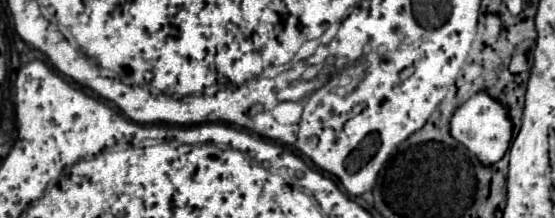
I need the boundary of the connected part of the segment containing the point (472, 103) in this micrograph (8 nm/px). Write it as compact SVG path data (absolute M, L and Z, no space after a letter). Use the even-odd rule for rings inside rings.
M478 92L466 104L462 104L454 112L450 124L452 124L452 130L450 130L452 136L458 142L462 142L470 152L474 152L476 158L484 166L490 166L490 164L498 162L506 154L506 150L510 146L510 140L512 140L512 122L508 120L508 110L484 92ZM480 116L484 116L484 118L480 118ZM480 122L484 122L484 126L480 126Z

